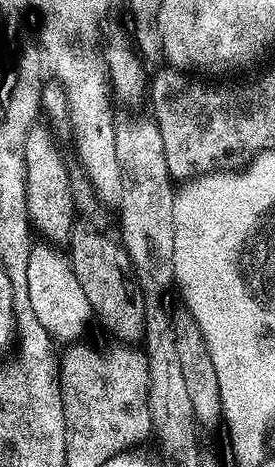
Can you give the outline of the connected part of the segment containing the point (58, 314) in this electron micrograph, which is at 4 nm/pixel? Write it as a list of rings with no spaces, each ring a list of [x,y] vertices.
[[[32,245],[29,260],[25,268],[25,289],[27,303],[33,308],[33,316],[50,334],[52,339],[71,338],[75,330],[83,326],[83,317],[88,317],[89,310],[85,300],[85,292],[81,292],[81,284],[77,284],[77,276],[71,270],[71,263],[59,250],[54,250],[54,245]]]

